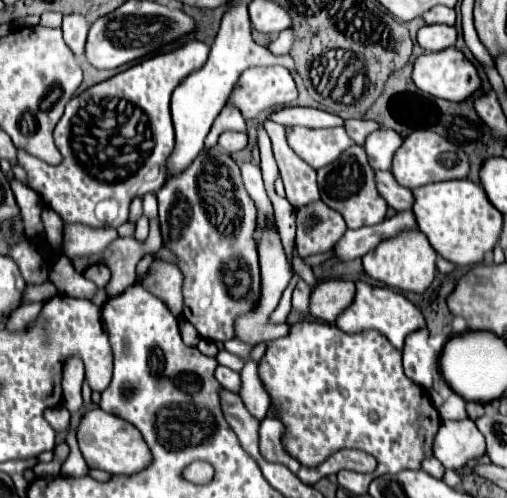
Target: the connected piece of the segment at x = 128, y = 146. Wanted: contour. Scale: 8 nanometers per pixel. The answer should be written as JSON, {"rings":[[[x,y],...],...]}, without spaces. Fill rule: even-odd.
{"rings":[[[185,39],[183,45],[179,45],[173,51],[153,55],[149,59],[143,59],[129,69],[117,73],[115,77],[101,81],[81,95],[73,97],[63,117],[59,119],[53,137],[59,153],[63,155],[63,161],[57,167],[47,165],[45,161],[35,159],[35,155],[29,155],[27,151],[17,151],[17,163],[25,169],[29,187],[39,193],[45,205],[49,205],[65,225],[81,223],[89,227],[103,227],[103,223],[95,217],[95,205],[103,199],[117,199],[119,201],[119,217],[113,221],[113,227],[119,227],[129,221],[129,203],[133,197],[141,197],[145,193],[155,193],[163,187],[167,177],[167,159],[173,153],[175,147],[175,131],[171,123],[169,113],[169,99],[173,89],[195,69],[203,67],[209,55],[209,47],[197,39]]]}

